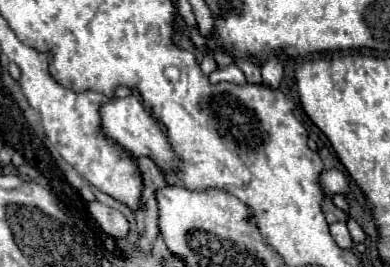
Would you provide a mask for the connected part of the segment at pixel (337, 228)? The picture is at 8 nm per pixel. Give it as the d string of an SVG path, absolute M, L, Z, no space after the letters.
M344 221L332 223L332 225L330 225L330 235L332 235L332 239L334 239L342 249L350 249L350 247L352 247L352 239L350 239L350 233L348 233Z

